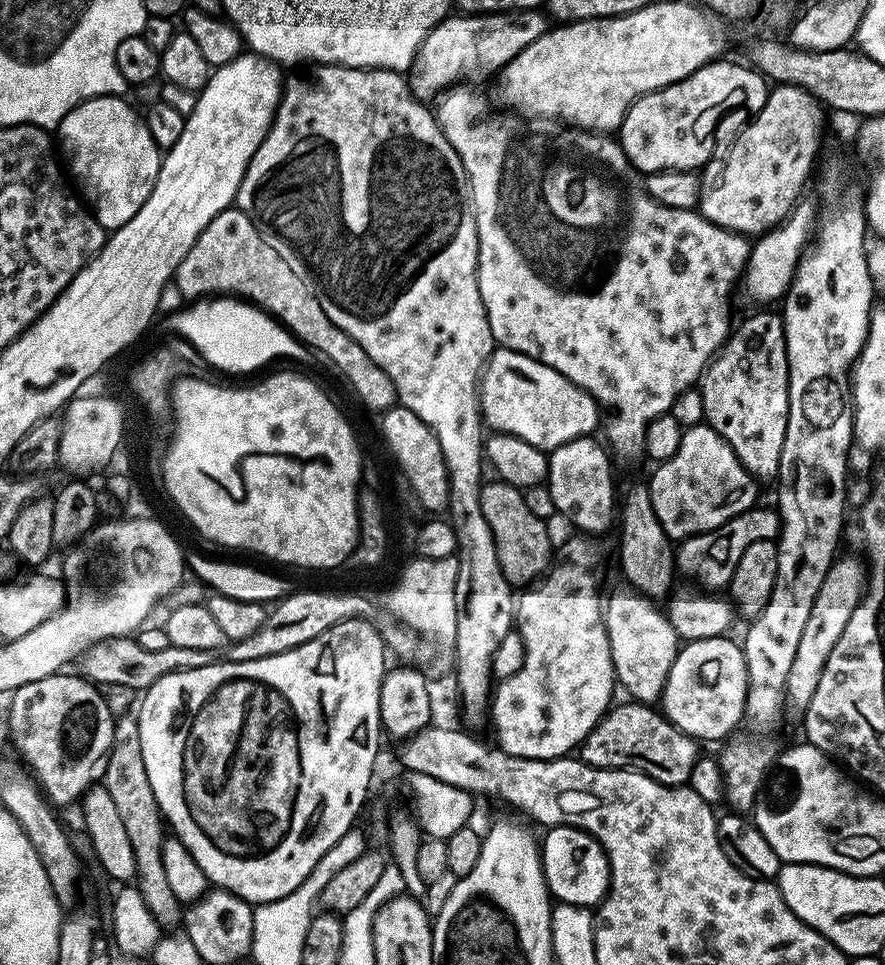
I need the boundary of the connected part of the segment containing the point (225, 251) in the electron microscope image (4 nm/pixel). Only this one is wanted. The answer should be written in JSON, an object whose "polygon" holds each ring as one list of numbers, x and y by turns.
{"polygon":[[233,206,219,212,210,226,198,234,194,246,190,246,186,258,182,258,174,281,186,298,231,294,255,302,313,353,321,352,348,379,357,398,370,411,377,414,387,412,397,403,394,382,390,382,386,370,382,370,382,366,378,366,378,362,374,362,374,358,370,358,370,354,366,354,354,338,347,336,341,328,334,326,334,322,330,322,330,318,326,318,315,287,306,279,305,273,295,263,292,265,279,250,245,212]]}

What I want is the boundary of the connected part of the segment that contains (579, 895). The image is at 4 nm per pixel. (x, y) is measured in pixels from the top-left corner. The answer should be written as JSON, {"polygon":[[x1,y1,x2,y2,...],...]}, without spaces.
{"polygon":[[552,826,545,836,542,836,542,859,544,861,544,881,548,883,548,891,561,904,573,904,592,910,603,900,608,892,610,882,610,866,600,843,580,828,567,826]]}

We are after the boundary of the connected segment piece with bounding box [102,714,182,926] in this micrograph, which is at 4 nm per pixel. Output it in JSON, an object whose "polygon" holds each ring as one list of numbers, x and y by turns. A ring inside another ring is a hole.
{"polygon":[[124,715,116,721,112,748,108,752,108,765,104,771,102,785,114,798,115,807,119,811,123,825,126,826,127,837,130,838,131,849,134,850,137,862,134,887,141,892,150,914,160,926,179,925,182,920,182,905,170,891,166,870,162,866,166,821,160,815,160,807,154,798,154,790,150,790,150,778,146,778,146,762,142,762,142,738,138,738,138,722,135,715]]}

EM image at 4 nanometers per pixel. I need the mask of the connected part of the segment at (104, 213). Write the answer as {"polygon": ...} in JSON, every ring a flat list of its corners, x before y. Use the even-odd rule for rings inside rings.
{"polygon":[[96,96,62,118,58,135,63,163,96,221,106,230,126,226,150,198,160,173,162,150,150,138,143,115,120,96]]}

